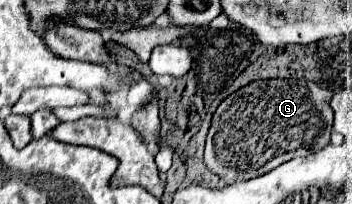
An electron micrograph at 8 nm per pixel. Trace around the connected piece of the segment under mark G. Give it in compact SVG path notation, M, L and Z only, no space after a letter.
M265 79L241 87L239 91L229 95L213 115L205 145L207 169L219 175L219 179L225 185L231 185L235 181L245 181L265 175L267 171L279 167L281 163L323 149L329 143L329 133L333 127L333 109L329 107L329 101L331 101L331 91L307 79Z

